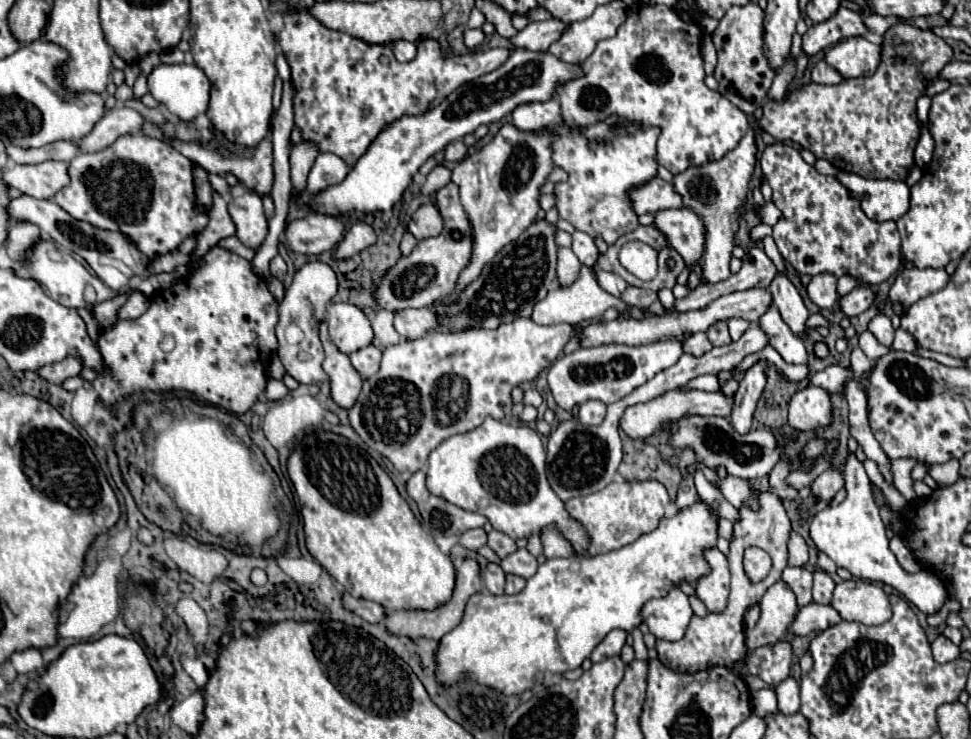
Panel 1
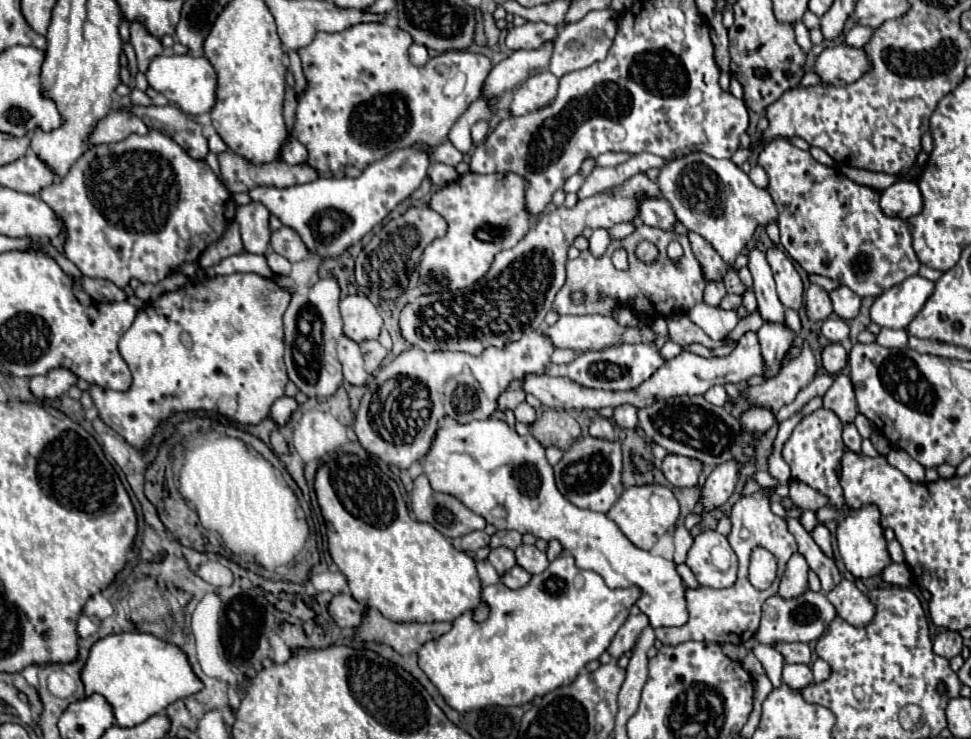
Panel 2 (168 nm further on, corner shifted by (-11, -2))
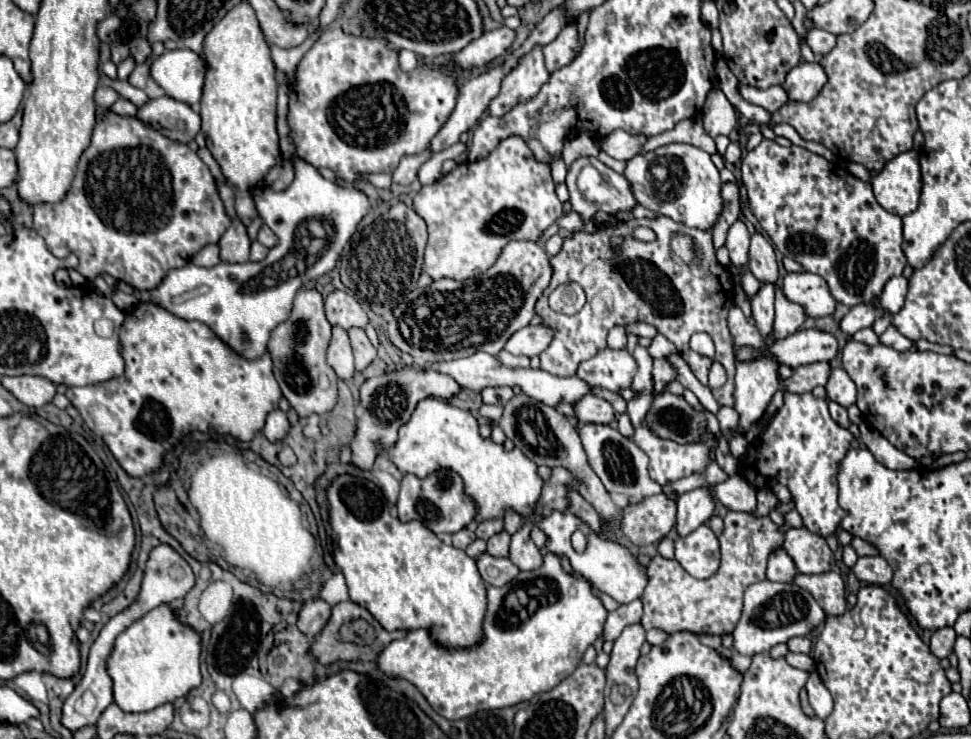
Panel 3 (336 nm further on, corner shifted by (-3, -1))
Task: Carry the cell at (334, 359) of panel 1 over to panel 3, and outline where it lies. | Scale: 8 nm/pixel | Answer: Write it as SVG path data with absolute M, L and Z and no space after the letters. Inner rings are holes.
M338 326L332 328L332 340L328 346L326 360L334 368L334 372L340 380L350 380L354 376L354 356L352 356L352 348L350 348L346 330L342 330Z

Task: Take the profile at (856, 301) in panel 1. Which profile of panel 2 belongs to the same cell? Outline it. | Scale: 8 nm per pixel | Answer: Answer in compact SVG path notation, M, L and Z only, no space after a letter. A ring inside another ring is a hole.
M836 287L828 291L828 295L832 301L832 309L840 319L854 319L858 315L862 299L854 295L848 287Z

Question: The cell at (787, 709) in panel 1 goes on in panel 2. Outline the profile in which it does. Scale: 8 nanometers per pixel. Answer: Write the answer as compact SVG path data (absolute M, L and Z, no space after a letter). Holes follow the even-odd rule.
M786 663L782 671L784 683L788 683L792 689L804 689L812 683L812 669L804 663Z

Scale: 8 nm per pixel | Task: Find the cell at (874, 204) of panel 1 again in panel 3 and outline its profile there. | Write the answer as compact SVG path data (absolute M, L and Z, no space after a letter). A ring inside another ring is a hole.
M914 150L898 154L872 180L878 204L898 216L906 216L918 208L920 186L919 156Z

